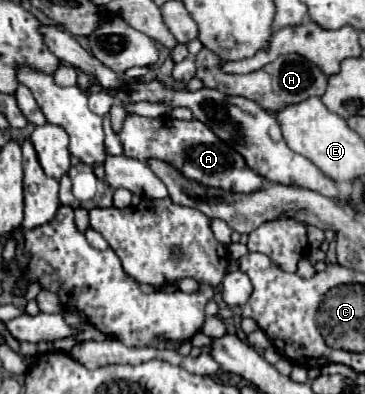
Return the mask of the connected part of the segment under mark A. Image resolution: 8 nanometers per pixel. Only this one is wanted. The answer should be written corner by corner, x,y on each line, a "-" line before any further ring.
128,115
124,121
122,131
118,133
124,155
134,157
138,161
146,161
150,157
162,159
178,167
188,179
194,179
208,187
222,187
232,189
240,193
252,193
262,187
264,179
250,171
244,163
244,159
230,149
226,143
222,143
202,121
180,121
172,117
160,117
160,119
148,119
140,115

